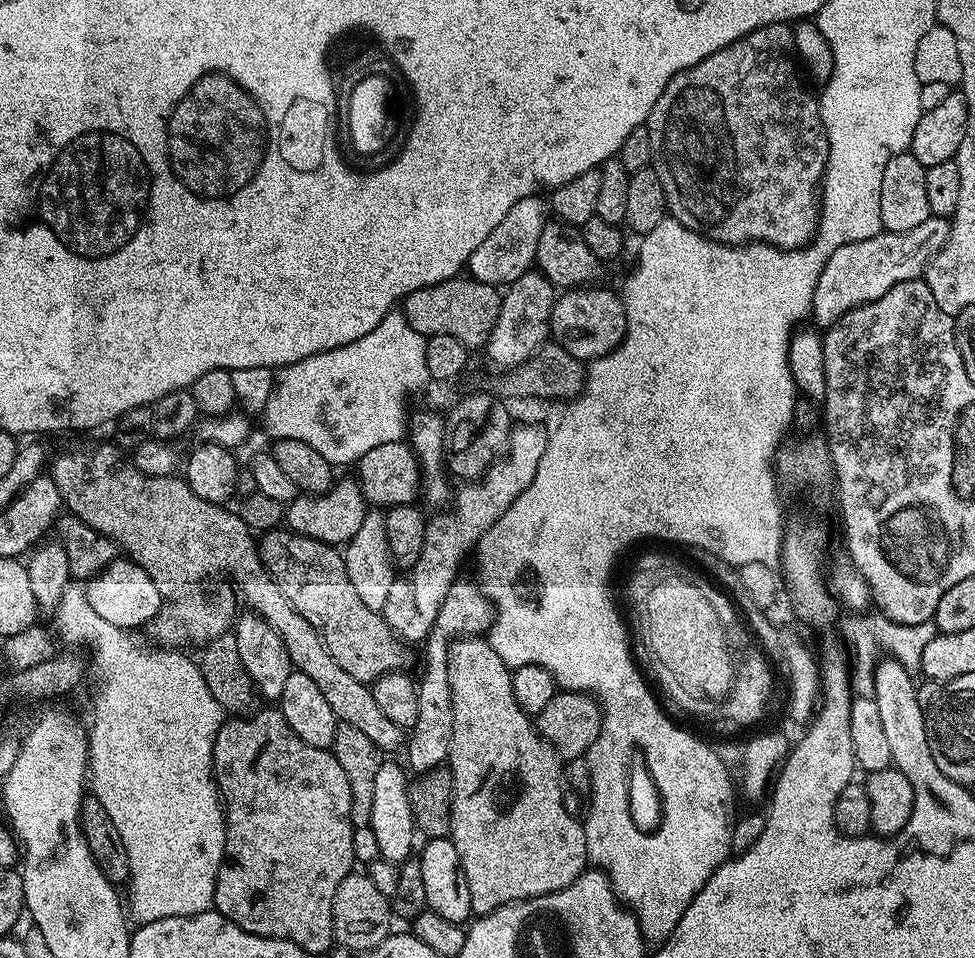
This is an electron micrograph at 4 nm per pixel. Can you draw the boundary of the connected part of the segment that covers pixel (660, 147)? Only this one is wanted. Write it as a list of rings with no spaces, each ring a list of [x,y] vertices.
[[[768,24],[710,54],[710,58],[702,58],[702,62],[682,70],[672,79],[666,90],[662,90],[662,98],[654,102],[654,110],[650,110],[648,115],[646,127],[652,151],[651,167],[655,168],[658,178],[662,178],[662,190],[666,194],[671,219],[682,222],[682,226],[686,226],[691,232],[699,232],[719,244],[743,246],[749,242],[759,242],[773,244],[775,248],[803,249],[816,234],[820,221],[820,185],[828,161],[828,135],[822,122],[819,99],[804,89],[804,84],[796,73],[798,57],[792,34],[793,29],[788,24]]]

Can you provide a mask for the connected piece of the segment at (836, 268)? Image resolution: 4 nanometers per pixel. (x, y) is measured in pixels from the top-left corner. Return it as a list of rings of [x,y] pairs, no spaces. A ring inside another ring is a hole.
[[[930,215],[926,222],[914,226],[914,230],[882,231],[874,238],[838,246],[838,250],[830,254],[826,266],[822,266],[818,286],[814,286],[810,316],[816,319],[815,327],[827,330],[850,310],[882,298],[882,294],[898,286],[898,282],[921,279],[928,261],[935,252],[942,250],[942,246],[946,246],[951,233],[951,223],[945,217]]]

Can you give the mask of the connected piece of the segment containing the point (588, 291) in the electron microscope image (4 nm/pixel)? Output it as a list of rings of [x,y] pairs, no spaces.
[[[585,286],[564,290],[557,295],[552,308],[550,336],[567,354],[583,362],[591,362],[608,356],[624,340],[626,334],[626,310],[619,295],[597,286]]]

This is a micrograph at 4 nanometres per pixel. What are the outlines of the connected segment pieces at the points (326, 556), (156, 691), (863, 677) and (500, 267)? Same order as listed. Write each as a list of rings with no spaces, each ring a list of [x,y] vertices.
[[[273,530],[263,533],[259,537],[258,547],[260,549],[260,561],[264,568],[272,576],[272,581],[290,598],[290,606],[318,630],[326,650],[346,670],[346,674],[358,678],[360,684],[371,685],[378,678],[382,678],[388,672],[399,672],[407,669],[412,656],[408,653],[409,645],[401,640],[392,628],[384,621],[380,612],[370,610],[370,606],[363,604],[358,599],[358,594],[354,594],[354,586],[350,583],[350,574],[346,574],[346,562],[339,547],[323,544],[321,540],[315,540],[309,536],[299,536],[297,532],[291,530]]]
[[[70,586],[54,613],[56,619],[55,631],[65,640],[65,645],[80,646],[89,640],[92,643],[92,660],[90,656],[90,672],[96,675],[100,689],[96,692],[96,705],[92,708],[92,728],[88,732],[88,766],[90,769],[90,788],[96,797],[106,806],[106,814],[118,826],[118,834],[122,834],[122,846],[126,846],[126,854],[130,858],[130,883],[127,885],[126,900],[130,905],[130,912],[137,916],[140,924],[149,924],[158,918],[178,918],[179,916],[193,916],[209,911],[213,907],[214,886],[218,878],[220,863],[224,861],[224,847],[226,846],[226,830],[224,829],[224,805],[216,786],[216,777],[212,775],[212,747],[214,738],[218,734],[220,725],[226,719],[226,713],[220,704],[210,694],[210,686],[206,686],[206,678],[202,678],[202,670],[195,659],[183,656],[183,651],[169,650],[164,646],[151,648],[143,640],[141,633],[136,630],[128,631],[118,626],[112,626],[101,618],[94,606],[90,606],[88,593],[83,587]]]
[[[879,614],[874,618],[856,620],[851,626],[848,642],[852,648],[852,667],[850,670],[850,683],[853,693],[860,697],[873,697],[873,673],[880,660],[878,652],[884,651],[891,659],[899,661],[903,668],[911,674],[917,673],[921,666],[922,653],[926,645],[937,636],[935,621],[926,623],[904,625],[896,623]]]
[[[539,195],[527,196],[522,198],[522,202],[514,202],[514,206],[510,206],[510,214],[506,214],[506,218],[502,218],[502,222],[498,222],[493,232],[482,241],[482,246],[470,254],[466,268],[471,279],[479,283],[507,286],[530,271],[536,263],[538,238],[542,238],[546,223],[546,204],[540,199]]]

